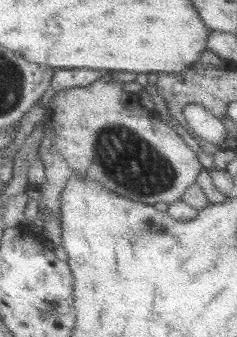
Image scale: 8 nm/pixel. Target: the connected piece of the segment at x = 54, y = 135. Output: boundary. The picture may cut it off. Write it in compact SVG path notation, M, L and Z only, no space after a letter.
M103 71L102 77L86 87L66 88L58 91L49 102L47 121L44 122L39 156L44 164L46 181L39 187L41 202L56 219L62 220L62 198L67 184L73 175L85 175L103 184L103 188L117 192L121 196L145 204L166 203L168 206L181 201L187 190L198 183L198 176L203 172L198 152L187 146L187 142L159 118L153 109L147 109L136 93L126 89L126 82L115 80L112 71Z

